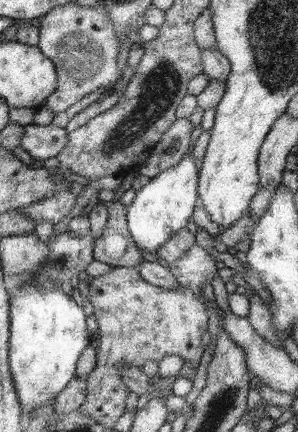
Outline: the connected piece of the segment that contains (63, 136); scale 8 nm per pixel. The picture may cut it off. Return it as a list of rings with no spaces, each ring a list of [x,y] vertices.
[[[52,124],[45,126],[25,125],[21,133],[19,146],[25,149],[30,157],[36,160],[56,157],[67,144],[68,133],[64,127]]]

